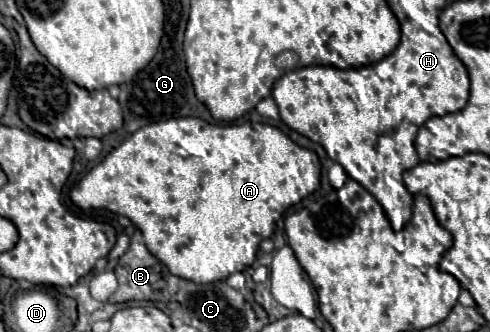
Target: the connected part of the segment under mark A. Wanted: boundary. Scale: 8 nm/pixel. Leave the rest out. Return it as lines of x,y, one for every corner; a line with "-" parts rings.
172,118
166,122
154,122
148,124
144,128
140,128
138,132
134,132
128,140
124,140
116,150
112,150
96,168
92,168
78,186
72,188
70,198
76,206
80,208
106,208
110,212
122,214
126,218
130,218
142,232
144,242
148,246
148,250
166,264
166,268
180,278
192,280
196,284
208,284
208,282
218,282
218,280
226,280
230,274
234,272
242,272
246,268
250,268
256,260
256,250
260,246
262,240
266,240
275,227
275,220
283,217
292,204
298,204
304,196
312,194
316,188
320,186
320,160
314,152
300,148
298,144
294,144
284,132
280,132
274,126
268,124
260,124
260,122
244,122
240,124
208,124
206,120
200,118

